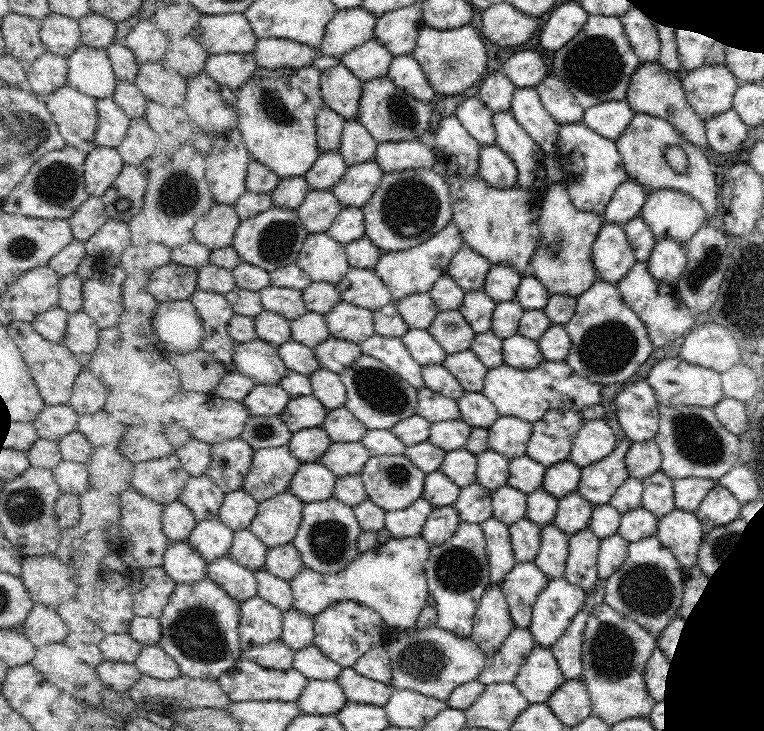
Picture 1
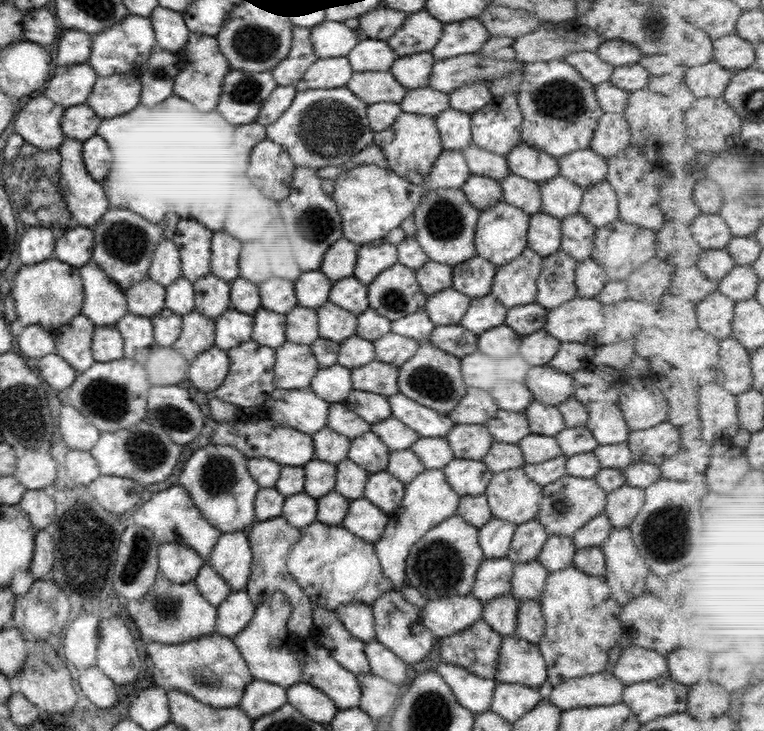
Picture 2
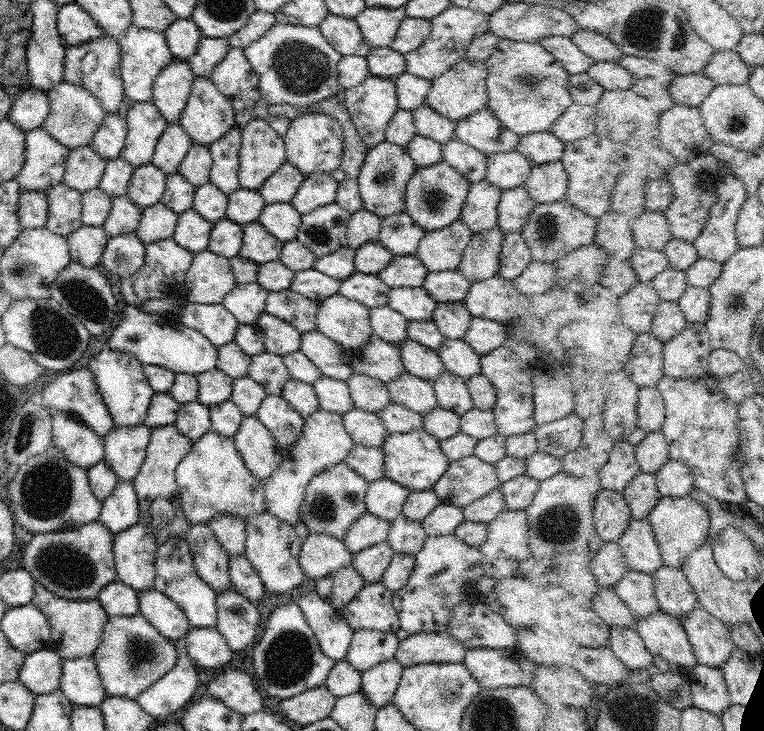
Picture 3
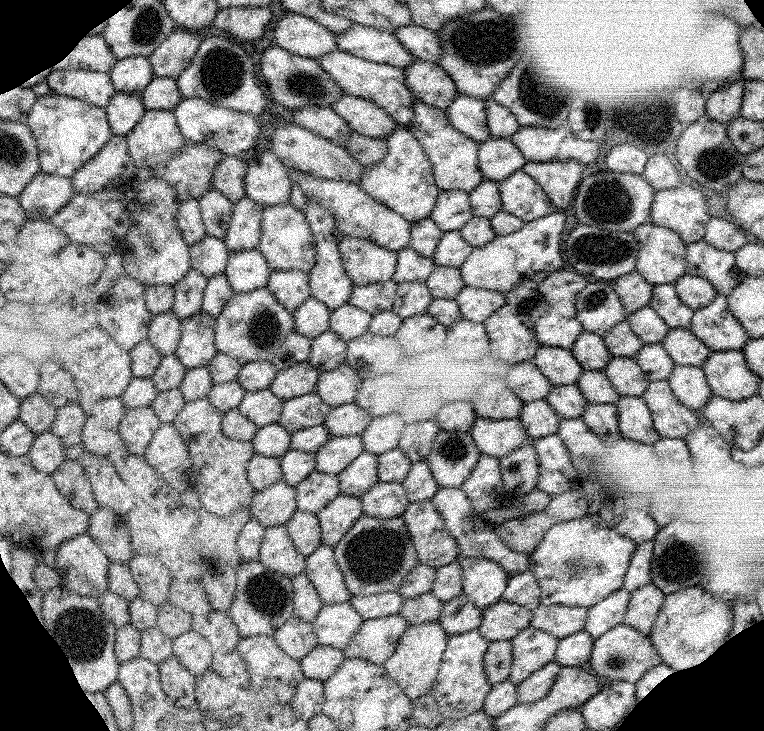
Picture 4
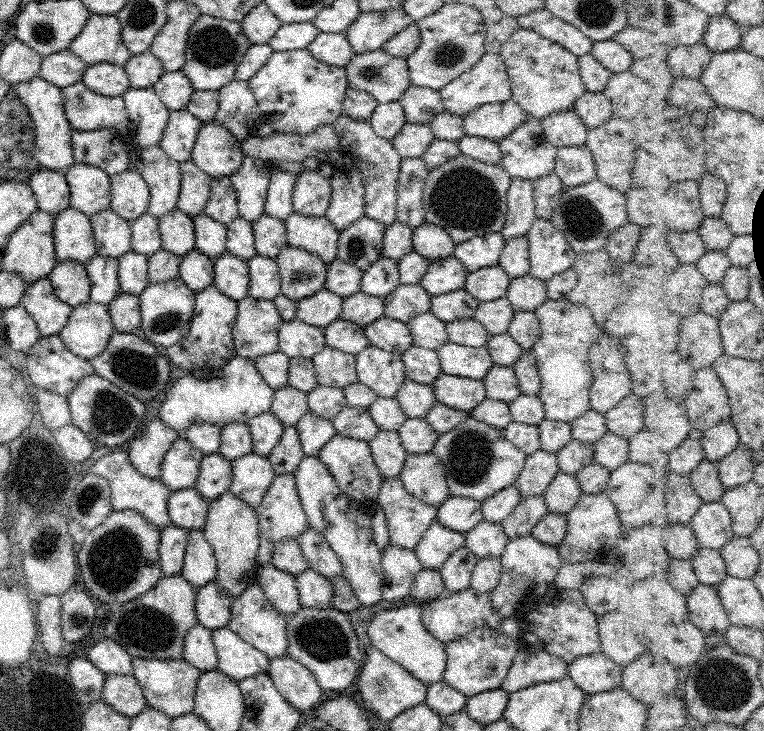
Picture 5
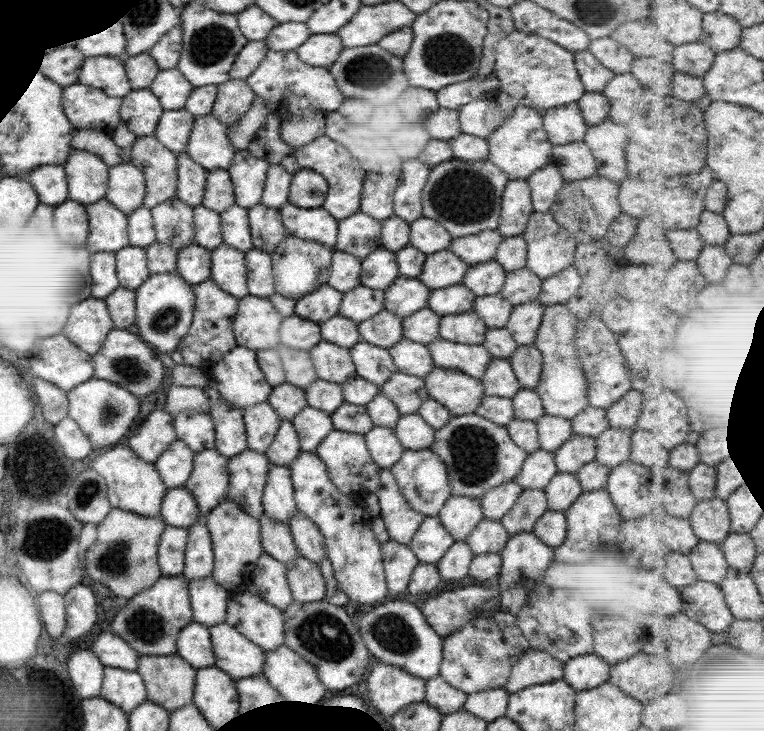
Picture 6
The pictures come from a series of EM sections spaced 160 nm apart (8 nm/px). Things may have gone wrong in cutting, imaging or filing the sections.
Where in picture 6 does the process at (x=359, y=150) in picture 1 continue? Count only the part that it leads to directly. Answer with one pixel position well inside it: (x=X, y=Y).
(x=453, y=566)

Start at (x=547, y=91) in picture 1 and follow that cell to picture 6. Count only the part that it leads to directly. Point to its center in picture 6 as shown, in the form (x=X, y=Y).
(x=239, y=658)

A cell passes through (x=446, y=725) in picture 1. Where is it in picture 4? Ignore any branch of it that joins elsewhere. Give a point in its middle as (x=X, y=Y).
(x=645, y=602)

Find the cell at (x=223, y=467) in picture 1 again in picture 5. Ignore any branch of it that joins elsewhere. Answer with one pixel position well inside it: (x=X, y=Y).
(x=514, y=259)

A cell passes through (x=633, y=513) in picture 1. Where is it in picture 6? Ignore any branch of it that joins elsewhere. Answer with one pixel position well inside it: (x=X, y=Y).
(x=108, y=232)

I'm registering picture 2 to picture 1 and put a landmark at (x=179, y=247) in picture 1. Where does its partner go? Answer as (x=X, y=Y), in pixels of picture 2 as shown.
(x=657, y=482)

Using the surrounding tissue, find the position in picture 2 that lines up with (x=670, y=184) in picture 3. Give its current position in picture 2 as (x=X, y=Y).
(x=711, y=177)

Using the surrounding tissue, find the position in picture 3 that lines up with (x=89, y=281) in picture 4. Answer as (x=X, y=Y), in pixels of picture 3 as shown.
(x=519, y=581)

